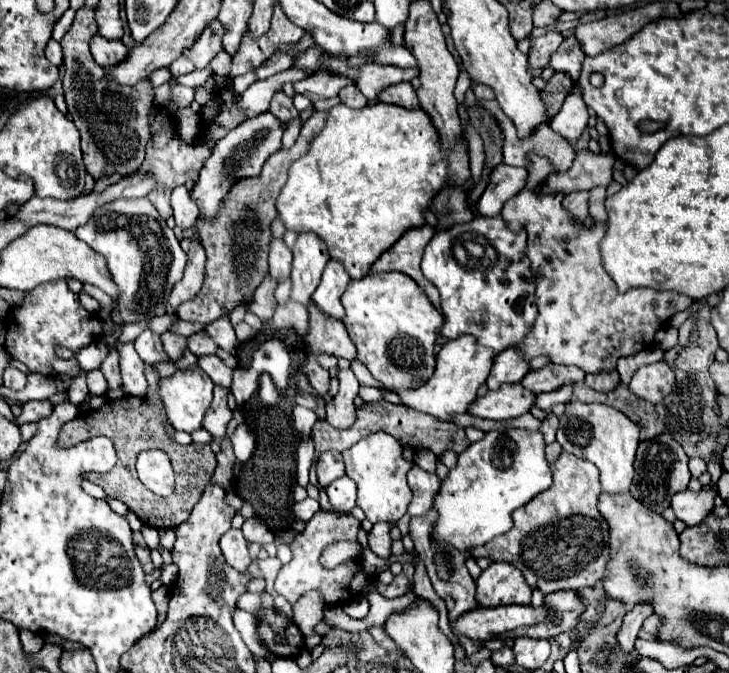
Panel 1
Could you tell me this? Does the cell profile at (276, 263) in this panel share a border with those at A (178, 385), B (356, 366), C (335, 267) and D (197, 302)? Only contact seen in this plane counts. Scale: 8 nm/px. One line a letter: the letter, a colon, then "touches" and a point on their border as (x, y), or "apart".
A: apart
B: apart
C: apart
D: touches (267, 255)

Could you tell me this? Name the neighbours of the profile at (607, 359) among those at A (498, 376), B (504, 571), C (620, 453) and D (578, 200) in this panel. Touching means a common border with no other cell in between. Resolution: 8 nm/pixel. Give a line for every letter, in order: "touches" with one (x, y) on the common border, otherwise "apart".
A: touches (521, 353)
B: apart
C: apart
D: touches (569, 210)

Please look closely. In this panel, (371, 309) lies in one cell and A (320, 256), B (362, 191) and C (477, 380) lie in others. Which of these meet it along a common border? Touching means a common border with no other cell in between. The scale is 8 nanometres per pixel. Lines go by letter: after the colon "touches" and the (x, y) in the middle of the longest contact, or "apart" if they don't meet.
A: apart
B: touches (362, 277)
C: touches (434, 369)

